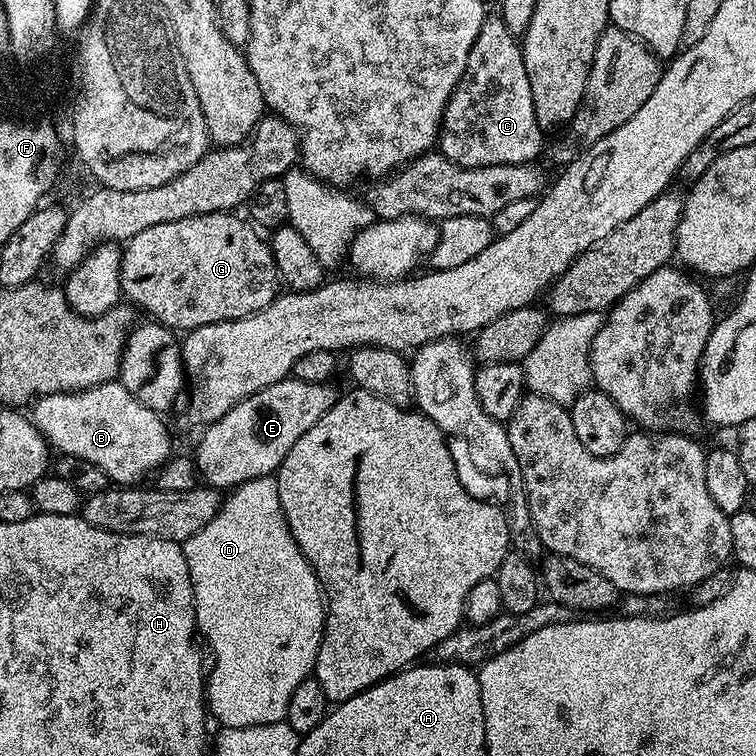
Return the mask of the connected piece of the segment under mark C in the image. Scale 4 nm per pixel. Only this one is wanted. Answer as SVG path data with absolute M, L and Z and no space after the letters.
M499 14L485 15L482 30L474 46L470 46L470 58L466 58L466 70L450 94L444 116L440 120L438 151L450 162L467 168L502 166L503 164L531 164L537 159L544 144L545 129L540 127L534 110L534 94L530 94L530 78L524 65L524 50L518 36L507 29Z

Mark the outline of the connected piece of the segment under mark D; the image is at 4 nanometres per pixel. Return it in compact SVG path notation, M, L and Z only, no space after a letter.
M275 475L259 476L223 497L218 514L198 534L183 541L192 579L199 635L212 647L216 661L206 676L206 708L226 728L279 724L290 706L290 694L313 675L324 633L326 601L320 579L294 542L278 498Z

